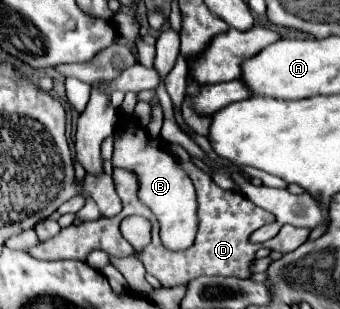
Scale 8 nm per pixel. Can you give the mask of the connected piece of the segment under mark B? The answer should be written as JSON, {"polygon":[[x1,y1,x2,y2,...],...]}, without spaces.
{"polygon":[[126,118,120,124,120,130,114,132,114,152,112,166,124,168,136,174,138,178,138,200,146,204,160,222,160,238,163,245,172,250,186,250,196,236,198,230,198,204,192,180,180,168,180,162,172,152,164,150,164,146,152,146,150,136,142,126,134,122,134,118]]}

